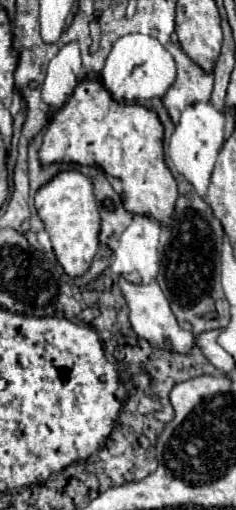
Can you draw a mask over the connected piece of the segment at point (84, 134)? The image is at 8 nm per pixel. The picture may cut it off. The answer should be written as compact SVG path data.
M99 78L81 80L71 98L49 120L39 158L43 164L75 162L99 166L113 178L109 182L129 212L149 214L161 224L171 222L177 182L165 164L163 124L153 110L115 100Z

